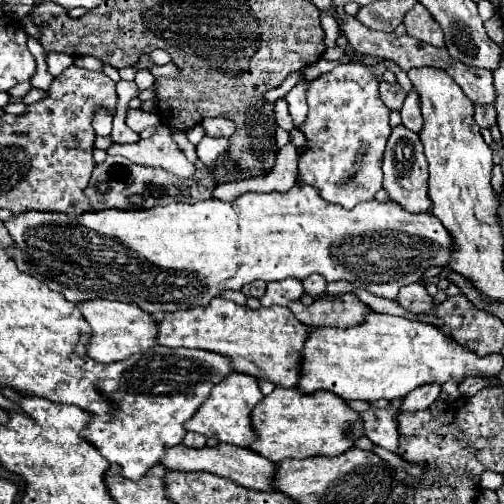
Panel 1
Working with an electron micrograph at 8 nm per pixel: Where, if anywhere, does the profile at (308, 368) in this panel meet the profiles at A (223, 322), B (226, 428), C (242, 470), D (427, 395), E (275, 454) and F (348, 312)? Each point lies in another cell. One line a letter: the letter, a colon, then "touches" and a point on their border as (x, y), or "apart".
A: touches (300, 356)
B: apart
C: apart
D: touches (421, 386)
E: touches (319, 391)
F: touches (340, 327)

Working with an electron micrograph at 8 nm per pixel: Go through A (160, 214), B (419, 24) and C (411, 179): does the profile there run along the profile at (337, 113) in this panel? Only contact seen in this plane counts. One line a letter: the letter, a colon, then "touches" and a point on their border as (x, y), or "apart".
A: touches (329, 201)
B: apart
C: touches (383, 158)

